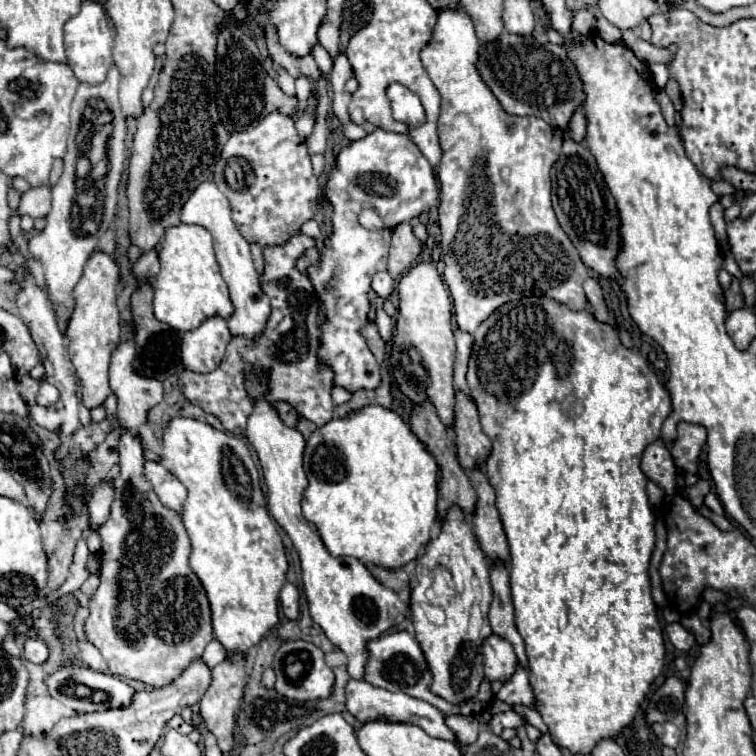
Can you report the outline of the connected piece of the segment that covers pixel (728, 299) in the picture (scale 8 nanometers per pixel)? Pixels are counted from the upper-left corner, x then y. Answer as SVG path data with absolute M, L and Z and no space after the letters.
M732 278L732 282L727 290L724 291L726 312L729 314L734 310L744 306L744 300L741 292L740 281Z

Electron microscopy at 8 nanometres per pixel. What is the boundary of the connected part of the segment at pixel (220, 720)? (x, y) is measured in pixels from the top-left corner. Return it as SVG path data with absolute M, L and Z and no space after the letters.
M243 652L231 654L229 658L225 658L221 664L217 664L213 668L213 680L209 690L203 694L201 698L201 716L209 728L209 732L213 732L219 740L219 748L227 754L233 748L233 730L235 730L235 712L239 708L241 696L243 696L243 688L247 684L247 658Z

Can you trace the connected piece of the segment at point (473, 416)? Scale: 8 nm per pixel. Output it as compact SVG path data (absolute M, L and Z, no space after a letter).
M457 392L457 422L455 422L455 446L457 446L457 458L459 464L465 470L481 468L491 452L491 442L481 430L477 406L463 396L463 392Z

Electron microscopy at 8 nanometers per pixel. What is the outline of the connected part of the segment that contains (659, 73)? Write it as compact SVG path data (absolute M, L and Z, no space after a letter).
M651 64L649 70L651 70L651 76L653 76L653 80L655 80L657 86L663 86L669 80L667 66L663 66L663 64Z

